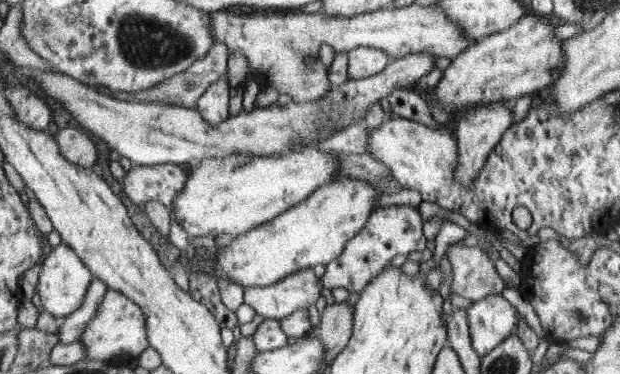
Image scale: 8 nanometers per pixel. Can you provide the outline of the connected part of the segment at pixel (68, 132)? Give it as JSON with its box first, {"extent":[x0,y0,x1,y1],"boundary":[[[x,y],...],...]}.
{"extent":[53,128,98,168],"boundary":[[[63,128],[53,137],[58,140],[62,155],[71,163],[91,168],[97,162],[98,154],[95,143],[79,128]]]}

